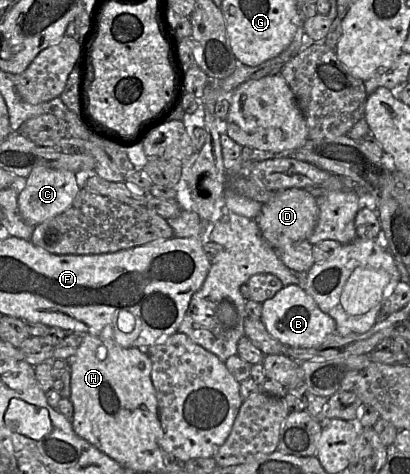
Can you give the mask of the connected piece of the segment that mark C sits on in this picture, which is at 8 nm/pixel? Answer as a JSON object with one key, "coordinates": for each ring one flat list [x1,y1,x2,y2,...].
{"coordinates":[[37,167,24,181,19,212,27,223,36,226,66,211,80,190,74,172]]}

